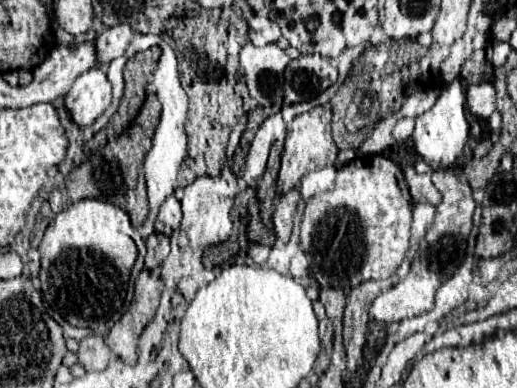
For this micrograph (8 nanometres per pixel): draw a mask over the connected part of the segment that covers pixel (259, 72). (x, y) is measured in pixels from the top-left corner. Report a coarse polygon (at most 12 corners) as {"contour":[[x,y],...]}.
{"contour":[[247,43],[239,59],[249,95],[271,113],[289,55]]}

